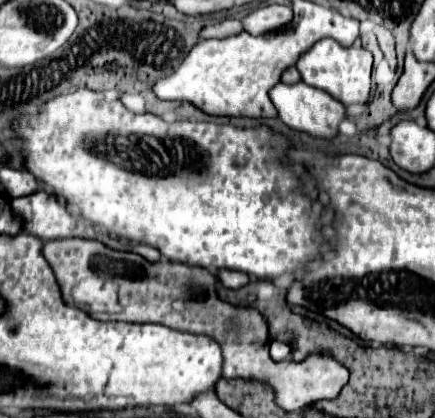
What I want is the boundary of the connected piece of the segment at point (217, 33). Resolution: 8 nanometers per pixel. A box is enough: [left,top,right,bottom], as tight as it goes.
[200,19,242,39]

